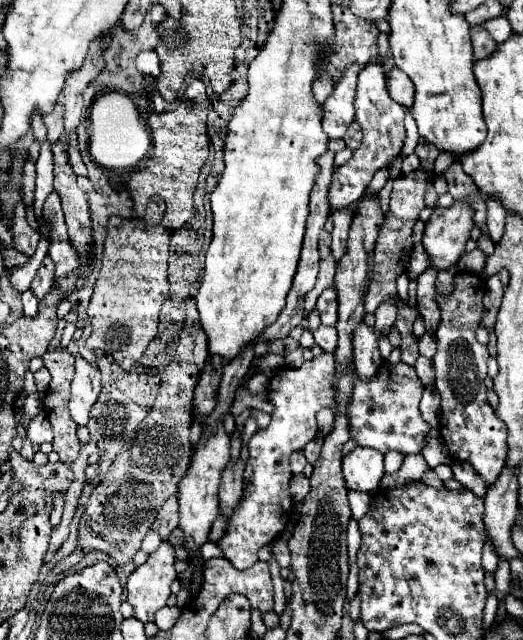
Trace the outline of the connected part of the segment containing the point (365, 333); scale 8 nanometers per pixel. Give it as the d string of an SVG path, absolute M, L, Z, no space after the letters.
M364 322L354 330L354 370L360 380L376 376L376 368L384 362L378 350L378 336Z

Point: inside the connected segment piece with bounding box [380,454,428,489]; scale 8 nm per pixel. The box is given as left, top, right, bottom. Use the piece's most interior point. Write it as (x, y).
(414, 466)

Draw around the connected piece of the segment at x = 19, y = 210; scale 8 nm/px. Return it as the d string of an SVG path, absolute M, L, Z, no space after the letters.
M22 192L20 196L21 198L16 205L12 222L14 224L12 229L14 248L21 253L32 256L36 251L40 235L28 225Z

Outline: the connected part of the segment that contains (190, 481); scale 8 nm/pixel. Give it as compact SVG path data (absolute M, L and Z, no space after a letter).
M216 426L214 436L202 436L198 442L192 462L184 474L184 480L180 482L178 488L178 502L180 502L180 530L184 532L184 548L188 552L198 550L208 542L208 534L212 528L214 518L218 516L218 484L220 484L220 474L224 466L230 460L230 438L224 432L224 426Z

